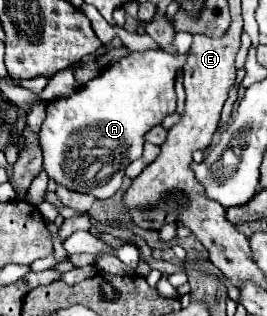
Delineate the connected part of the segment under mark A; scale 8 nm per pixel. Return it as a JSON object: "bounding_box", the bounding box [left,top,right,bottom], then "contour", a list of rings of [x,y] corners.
{"bounding_box":[40,49,182,199],"contour":[[[148,49],[134,51],[128,57],[108,65],[102,69],[98,77],[82,85],[74,95],[54,99],[46,107],[46,119],[40,131],[42,151],[44,151],[44,169],[48,177],[52,177],[58,185],[68,185],[68,189],[78,193],[90,193],[98,199],[112,197],[124,179],[126,167],[142,157],[144,133],[152,129],[152,125],[162,123],[164,117],[176,111],[176,91],[174,79],[176,69],[182,59],[170,55],[164,49]]]}

